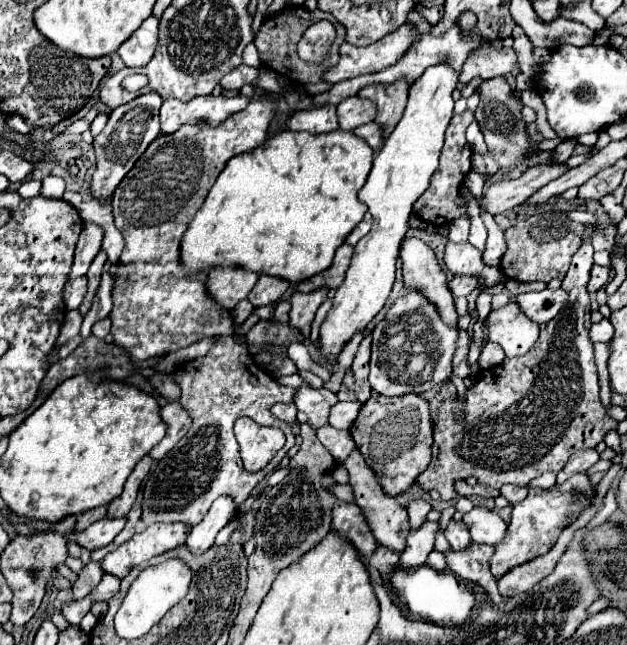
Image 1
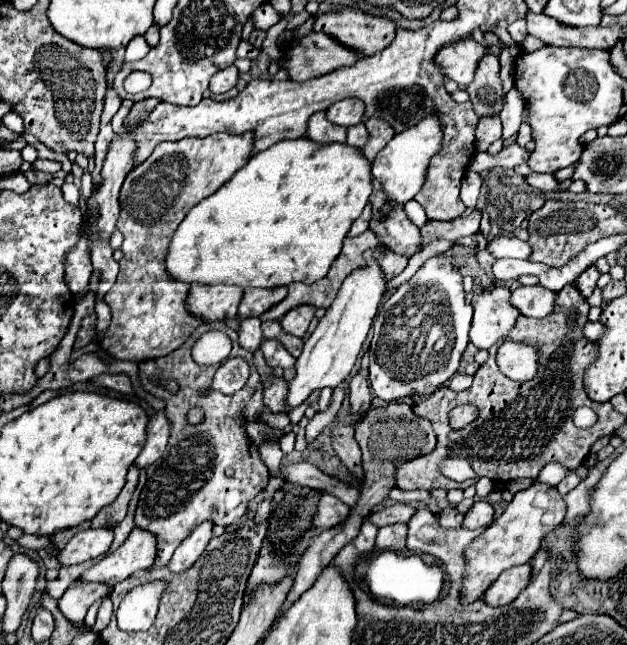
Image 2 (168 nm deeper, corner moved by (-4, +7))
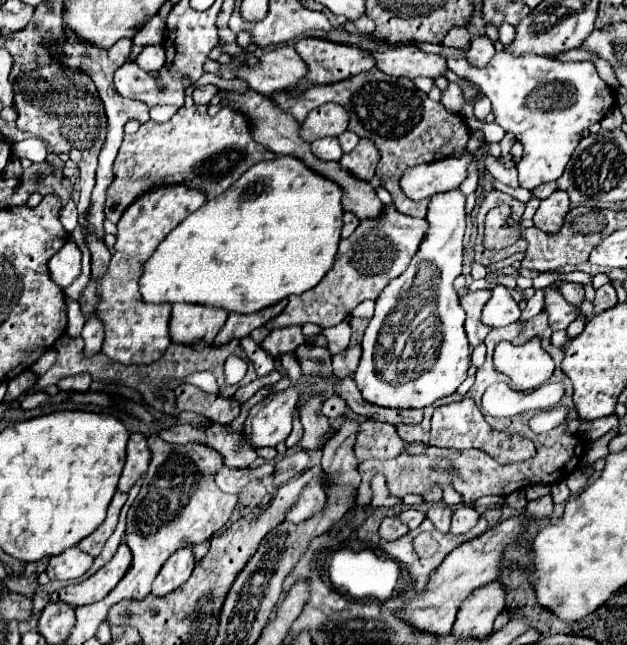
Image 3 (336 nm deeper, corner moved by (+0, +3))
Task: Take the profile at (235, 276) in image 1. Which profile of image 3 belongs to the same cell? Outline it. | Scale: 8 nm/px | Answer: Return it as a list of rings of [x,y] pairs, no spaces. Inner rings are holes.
[[[177,302],[171,310],[171,338],[177,344],[191,344],[197,338],[213,342],[223,328],[227,316],[229,312],[225,312],[223,308]]]

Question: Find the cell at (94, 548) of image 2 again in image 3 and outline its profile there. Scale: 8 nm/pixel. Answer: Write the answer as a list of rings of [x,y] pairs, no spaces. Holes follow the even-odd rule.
[[[71,546],[59,556],[51,556],[47,574],[51,580],[73,580],[87,572],[87,568],[93,564],[93,556],[87,552],[81,552],[79,546]]]

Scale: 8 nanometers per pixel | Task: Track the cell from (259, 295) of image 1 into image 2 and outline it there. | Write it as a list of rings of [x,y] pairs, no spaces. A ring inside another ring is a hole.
[[[249,288],[243,292],[243,300],[239,304],[239,318],[257,318],[267,312],[271,306],[279,304],[287,296],[287,288]]]

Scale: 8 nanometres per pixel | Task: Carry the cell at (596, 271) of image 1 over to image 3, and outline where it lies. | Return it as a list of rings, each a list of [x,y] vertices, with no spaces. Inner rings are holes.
[[[573,282],[563,284],[561,294],[563,294],[563,298],[565,298],[569,304],[573,304],[575,308],[579,308],[581,302],[585,300],[585,288],[583,288],[583,284],[573,284]]]

